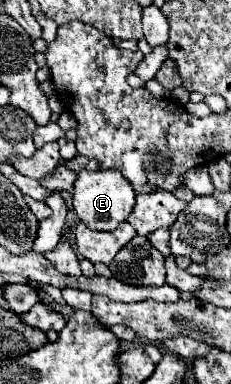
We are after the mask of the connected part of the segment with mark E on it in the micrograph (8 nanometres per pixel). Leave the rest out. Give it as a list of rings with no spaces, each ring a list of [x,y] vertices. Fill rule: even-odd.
[[[82,170],[74,184],[74,212],[92,230],[114,230],[134,208],[134,188],[118,170]]]

